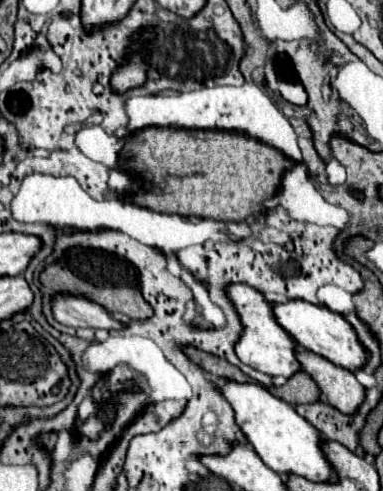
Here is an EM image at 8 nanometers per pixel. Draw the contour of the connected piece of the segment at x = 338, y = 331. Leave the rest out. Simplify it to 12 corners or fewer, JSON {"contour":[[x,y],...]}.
{"contour":[[301,299],[273,303],[307,351],[351,371],[367,355],[339,313]]}

